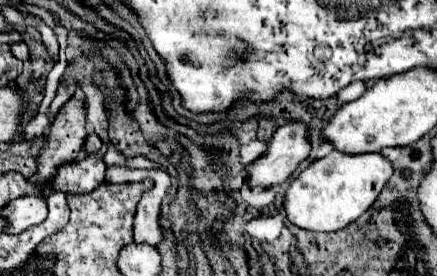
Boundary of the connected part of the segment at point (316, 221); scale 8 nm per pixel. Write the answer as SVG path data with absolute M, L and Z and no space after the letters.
M339 151L313 161L305 171L293 179L283 195L283 209L287 219L305 231L329 233L347 227L359 215L363 215L369 205L377 199L385 183L389 181L393 169L391 163L379 153L365 155L345 155Z

